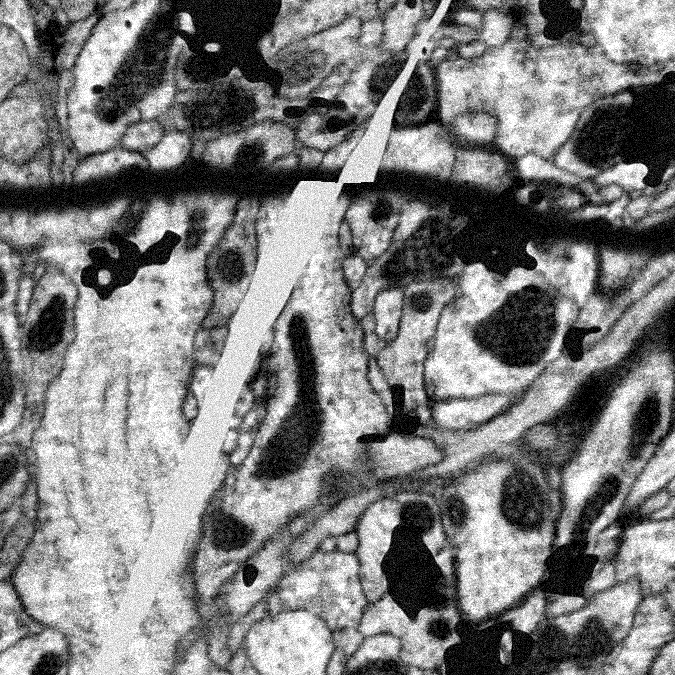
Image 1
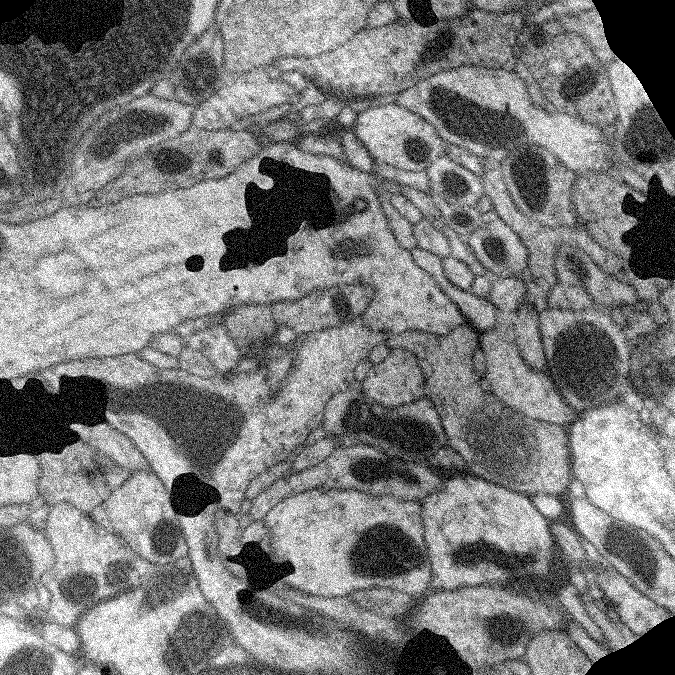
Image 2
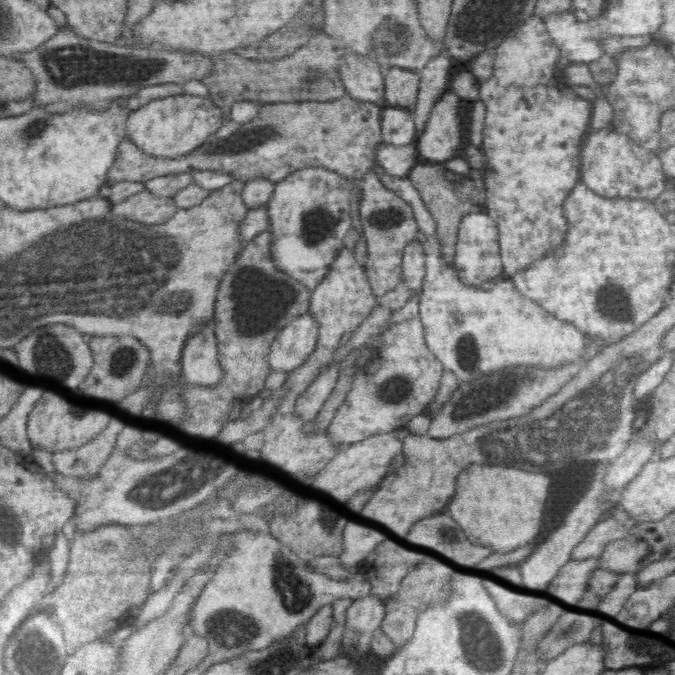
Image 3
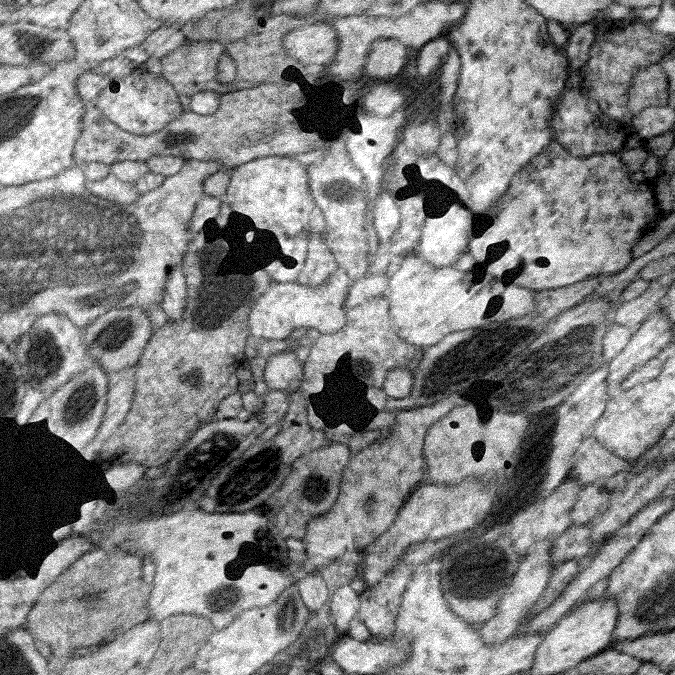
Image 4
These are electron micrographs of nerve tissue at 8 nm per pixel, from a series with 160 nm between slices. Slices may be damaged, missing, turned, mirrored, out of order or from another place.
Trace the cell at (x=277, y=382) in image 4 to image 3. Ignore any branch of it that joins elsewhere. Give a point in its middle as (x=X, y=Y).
(x=315, y=399)

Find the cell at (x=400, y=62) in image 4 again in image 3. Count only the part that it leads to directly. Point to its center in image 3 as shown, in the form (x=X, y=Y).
(x=401, y=89)

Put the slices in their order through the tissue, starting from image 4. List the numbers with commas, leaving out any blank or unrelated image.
4, 3, 1, 2

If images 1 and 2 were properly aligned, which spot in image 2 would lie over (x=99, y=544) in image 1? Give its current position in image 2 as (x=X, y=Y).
(x=8, y=293)

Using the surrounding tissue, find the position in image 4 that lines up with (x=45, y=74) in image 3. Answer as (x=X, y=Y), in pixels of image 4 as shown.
(x=22, y=58)

